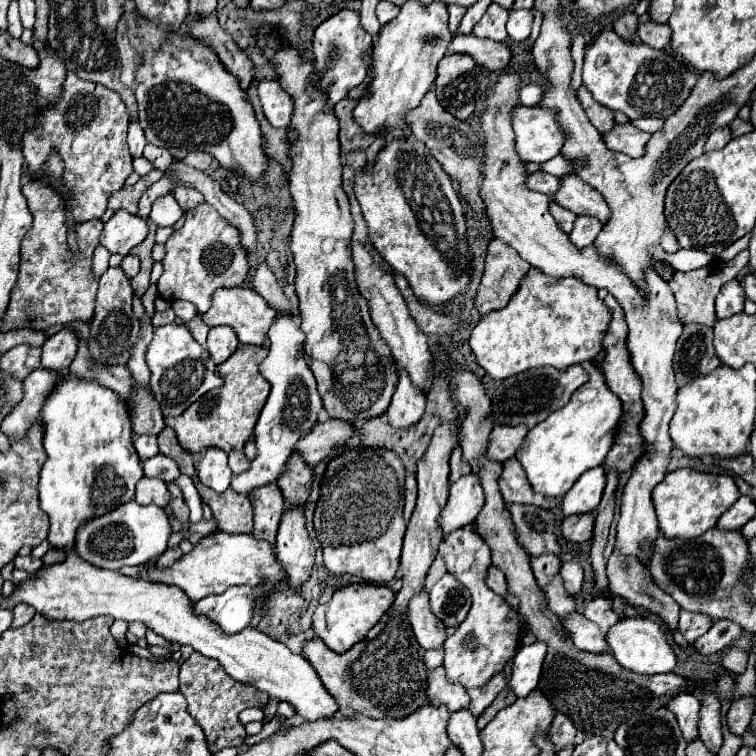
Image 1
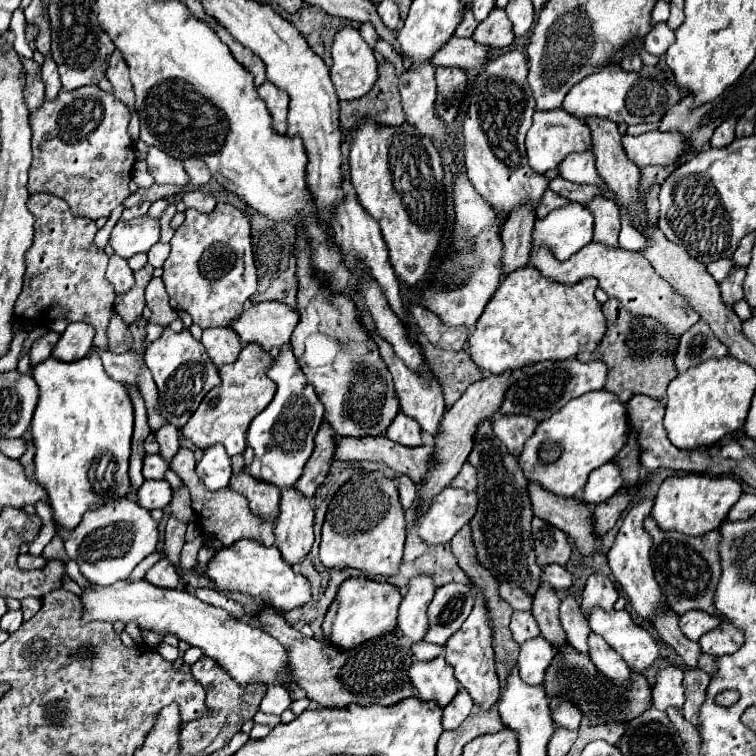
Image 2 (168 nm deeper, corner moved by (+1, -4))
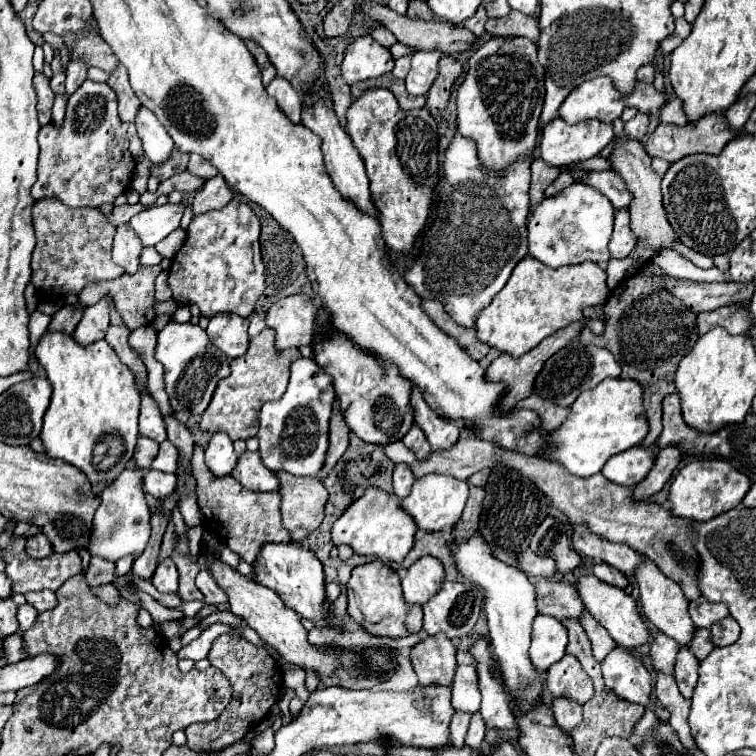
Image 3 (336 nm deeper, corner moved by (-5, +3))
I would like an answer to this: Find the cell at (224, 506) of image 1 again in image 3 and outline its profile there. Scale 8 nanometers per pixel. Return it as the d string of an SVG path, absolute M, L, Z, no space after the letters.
M200 445L194 447L192 457L192 475L196 477L196 495L198 505L202 509L204 529L212 531L220 537L234 553L242 555L246 563L254 563L260 555L260 549L266 543L290 543L292 537L282 527L280 517L280 495L272 493L258 493L242 487L234 477L216 477L204 463L204 449Z

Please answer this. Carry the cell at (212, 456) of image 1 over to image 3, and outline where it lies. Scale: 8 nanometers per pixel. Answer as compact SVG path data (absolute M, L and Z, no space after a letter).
M214 433L208 441L208 447L206 447L208 469L214 475L222 477L222 475L228 475L234 469L236 461L238 461L238 457L234 453L232 439L226 433Z

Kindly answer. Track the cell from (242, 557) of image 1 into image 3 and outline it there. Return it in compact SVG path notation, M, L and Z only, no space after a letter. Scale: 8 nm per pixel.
M268 543L260 551L256 563L254 563L256 579L260 585L272 589L282 597L282 601L294 609L302 619L310 621L320 621L330 617L330 611L326 607L326 591L324 591L324 573L322 573L322 563L320 559L302 545L296 543Z

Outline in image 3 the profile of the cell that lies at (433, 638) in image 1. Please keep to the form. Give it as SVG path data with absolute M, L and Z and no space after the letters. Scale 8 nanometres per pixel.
M420 557L404 575L404 599L412 605L424 605L444 583L444 567L436 557Z

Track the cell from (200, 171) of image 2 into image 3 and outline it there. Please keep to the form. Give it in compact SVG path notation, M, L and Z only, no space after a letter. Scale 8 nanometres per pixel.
M190 155L190 161L188 161L188 171L192 175L198 175L202 179L210 179L218 173L218 169L214 165L210 165L206 159L200 159L200 155Z

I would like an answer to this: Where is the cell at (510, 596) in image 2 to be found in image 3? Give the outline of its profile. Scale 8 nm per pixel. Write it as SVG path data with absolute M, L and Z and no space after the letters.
M546 581L538 583L538 613L552 615L560 621L576 619L584 615L584 605L578 599L578 593L572 585L562 581Z

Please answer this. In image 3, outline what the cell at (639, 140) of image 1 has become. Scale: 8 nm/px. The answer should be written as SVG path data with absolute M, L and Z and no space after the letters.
M710 113L710 115L704 115L702 121L698 121L696 125L684 125L684 127L676 127L676 125L664 125L660 123L648 143L646 143L646 153L650 157L660 157L660 159L666 159L670 163L686 157L686 155L692 155L692 153L710 153L710 155L718 155L736 135L740 135L740 131L734 131L730 129L728 121L726 121L726 115L724 113Z

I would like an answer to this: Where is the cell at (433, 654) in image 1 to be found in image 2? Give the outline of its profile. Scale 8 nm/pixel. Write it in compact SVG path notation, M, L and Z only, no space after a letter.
M420 642L420 644L414 644L412 646L412 652L414 652L414 658L420 660L420 662L430 662L434 658L438 658L442 654L442 646L438 644L430 644L430 642Z

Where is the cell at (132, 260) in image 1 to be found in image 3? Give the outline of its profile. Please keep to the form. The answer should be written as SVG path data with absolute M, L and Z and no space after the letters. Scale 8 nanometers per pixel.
M144 247L140 261L142 261L142 265L160 265L162 255L154 247Z

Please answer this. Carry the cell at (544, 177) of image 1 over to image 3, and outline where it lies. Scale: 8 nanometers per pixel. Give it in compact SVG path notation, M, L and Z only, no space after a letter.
M592 171L584 177L584 183L596 187L602 195L606 195L614 209L628 209L632 201L632 193L628 191L624 179L616 171Z

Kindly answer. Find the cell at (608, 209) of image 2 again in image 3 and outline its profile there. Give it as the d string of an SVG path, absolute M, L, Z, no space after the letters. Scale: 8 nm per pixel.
M626 209L616 211L616 221L614 221L614 233L610 239L610 255L614 259L624 259L630 255L630 251L636 247L636 239L632 237L630 229L630 215Z

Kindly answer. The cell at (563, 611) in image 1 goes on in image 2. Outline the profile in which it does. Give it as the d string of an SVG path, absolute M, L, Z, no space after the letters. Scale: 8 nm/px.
M566 594L560 602L560 622L566 632L568 644L580 652L588 652L586 638L590 634L590 626L586 622L586 618L582 616L578 602L570 594Z

